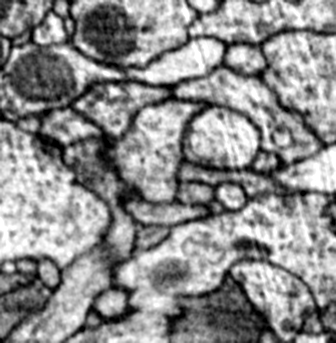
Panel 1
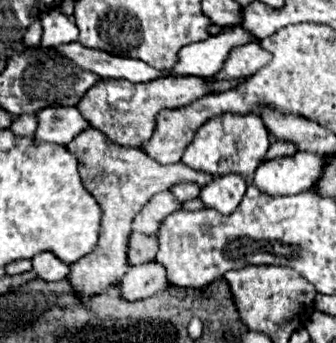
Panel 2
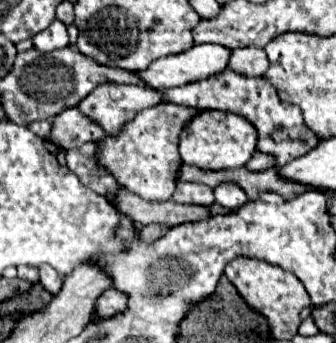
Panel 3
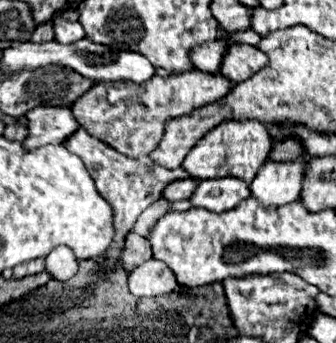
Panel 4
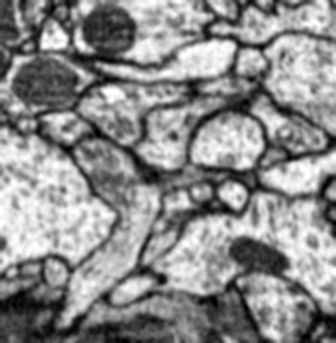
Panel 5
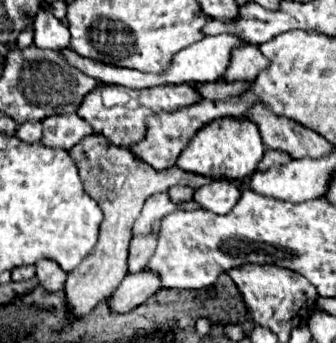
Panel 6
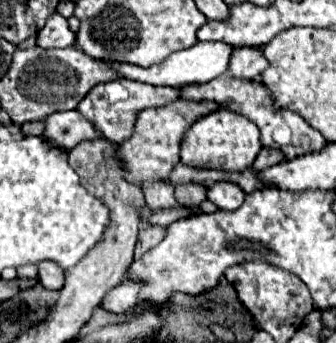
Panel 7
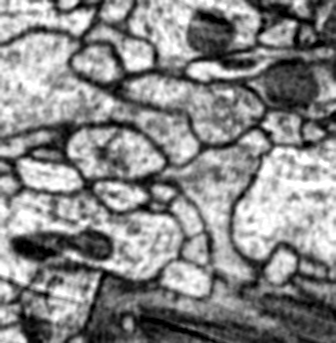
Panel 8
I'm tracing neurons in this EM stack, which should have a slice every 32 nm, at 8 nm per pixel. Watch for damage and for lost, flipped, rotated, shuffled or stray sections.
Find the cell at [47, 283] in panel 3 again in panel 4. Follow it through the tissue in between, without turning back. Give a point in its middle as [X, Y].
[61, 261]

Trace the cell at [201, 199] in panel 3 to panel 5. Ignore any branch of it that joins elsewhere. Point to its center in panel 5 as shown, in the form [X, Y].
[203, 193]

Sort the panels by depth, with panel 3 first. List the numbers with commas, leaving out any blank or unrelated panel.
3, 1, 7, 5, 6, 2, 8, 4

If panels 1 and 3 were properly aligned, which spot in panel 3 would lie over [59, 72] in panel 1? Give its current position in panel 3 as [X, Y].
[64, 75]

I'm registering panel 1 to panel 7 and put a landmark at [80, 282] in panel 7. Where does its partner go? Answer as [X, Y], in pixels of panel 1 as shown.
[77, 281]

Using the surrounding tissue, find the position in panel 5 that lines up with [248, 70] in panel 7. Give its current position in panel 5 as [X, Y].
[251, 69]

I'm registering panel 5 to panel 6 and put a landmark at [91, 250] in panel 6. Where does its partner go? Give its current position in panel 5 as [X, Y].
[102, 247]

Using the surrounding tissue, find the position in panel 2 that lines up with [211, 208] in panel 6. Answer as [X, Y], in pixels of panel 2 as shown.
[220, 207]

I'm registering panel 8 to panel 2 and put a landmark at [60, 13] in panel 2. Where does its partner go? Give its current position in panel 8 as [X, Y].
[279, 20]

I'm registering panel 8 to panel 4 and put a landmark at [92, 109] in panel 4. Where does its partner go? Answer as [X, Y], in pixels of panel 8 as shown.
[250, 106]

